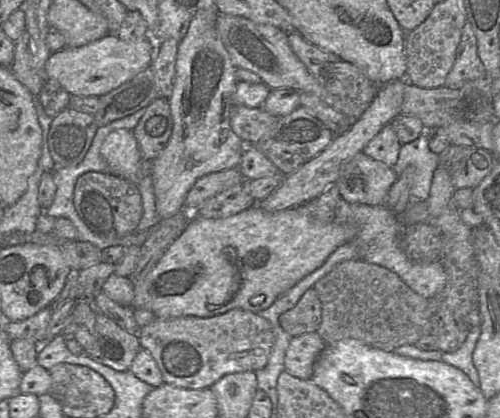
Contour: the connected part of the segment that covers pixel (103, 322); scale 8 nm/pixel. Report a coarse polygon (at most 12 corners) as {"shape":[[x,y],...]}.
{"shape":[[96,312],[92,349],[84,352],[116,371],[129,371],[142,349]]}

